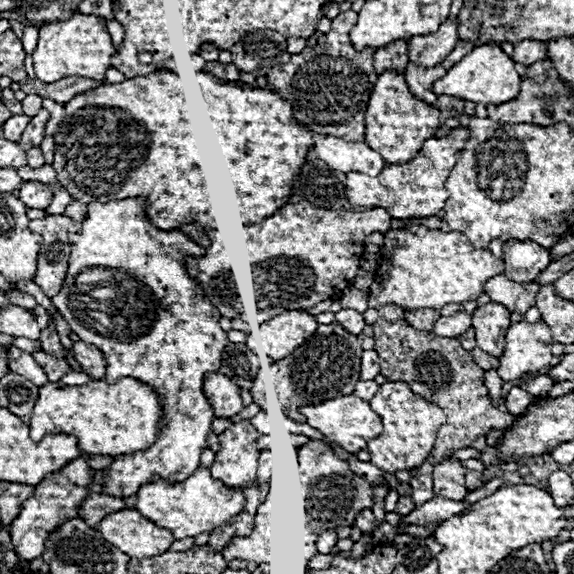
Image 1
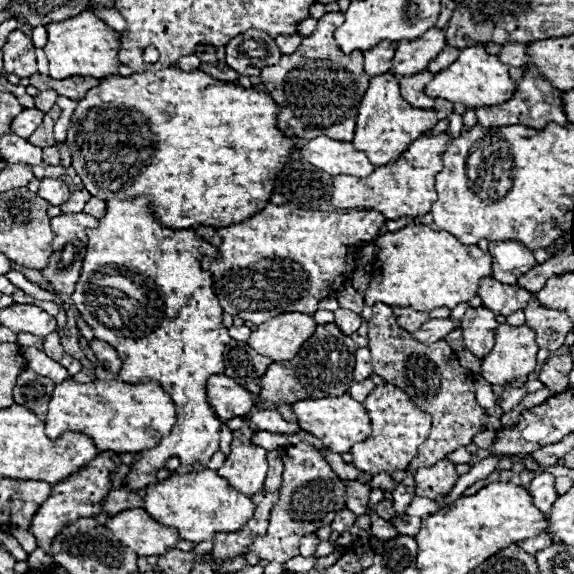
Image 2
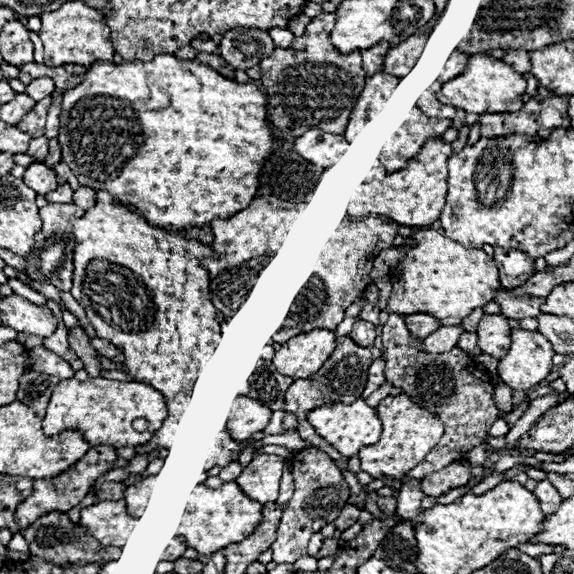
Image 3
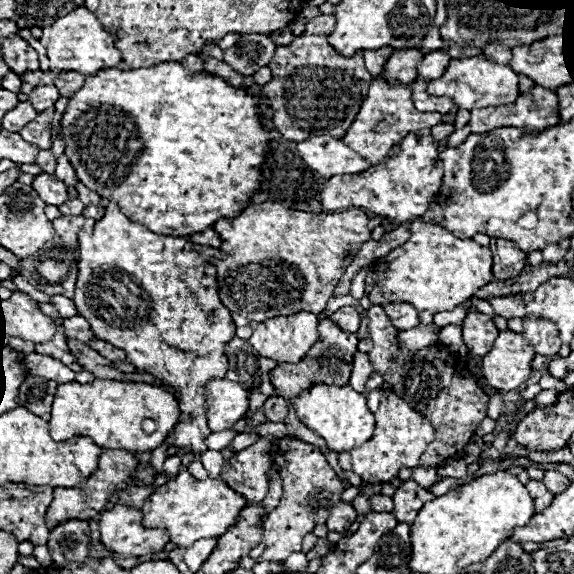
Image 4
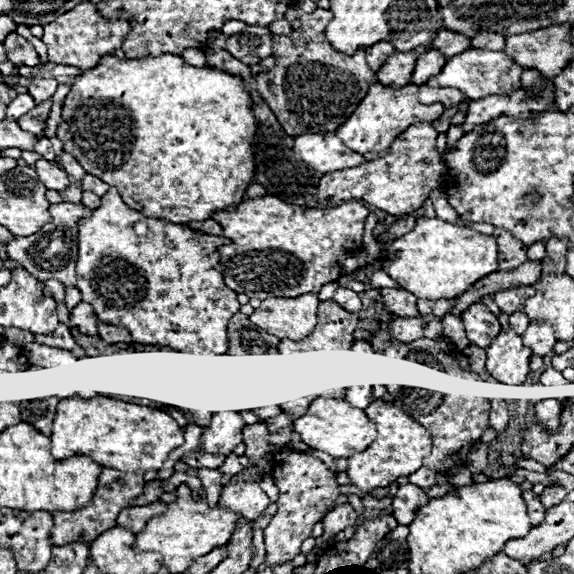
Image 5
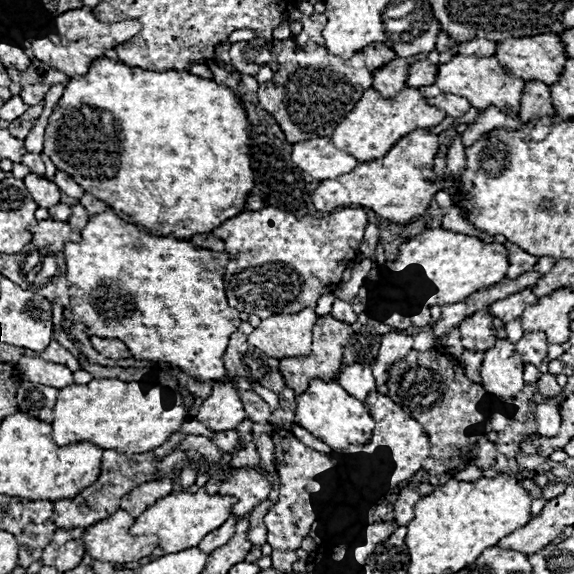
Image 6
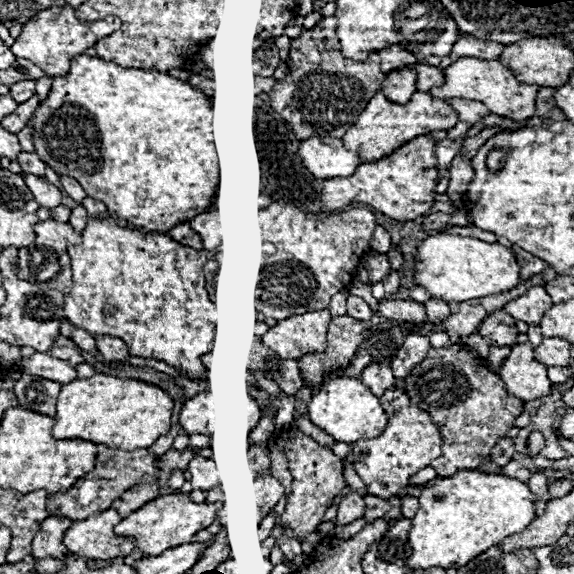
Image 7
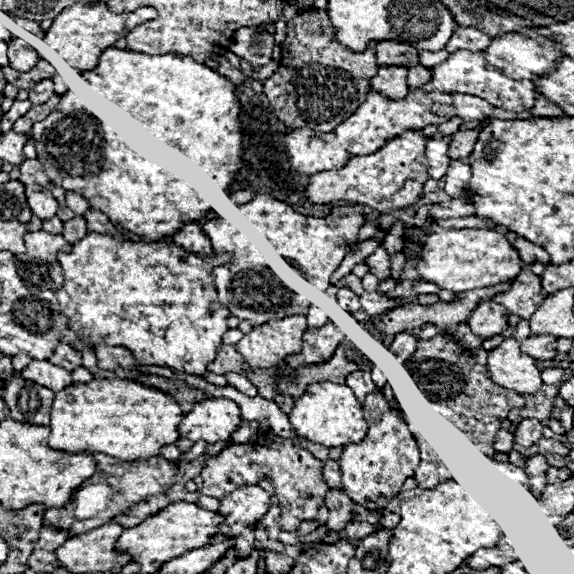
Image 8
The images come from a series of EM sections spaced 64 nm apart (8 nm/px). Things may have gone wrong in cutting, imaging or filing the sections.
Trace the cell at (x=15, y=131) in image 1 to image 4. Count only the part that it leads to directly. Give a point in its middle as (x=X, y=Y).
(x=14, y=120)

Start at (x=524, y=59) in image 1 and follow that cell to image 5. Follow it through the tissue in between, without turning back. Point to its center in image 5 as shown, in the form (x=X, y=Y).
(x=492, y=41)

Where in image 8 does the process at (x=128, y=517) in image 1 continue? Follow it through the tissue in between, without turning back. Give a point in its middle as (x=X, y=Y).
(x=93, y=553)

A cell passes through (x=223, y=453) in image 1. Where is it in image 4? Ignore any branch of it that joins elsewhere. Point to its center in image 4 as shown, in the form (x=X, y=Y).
(x=245, y=473)

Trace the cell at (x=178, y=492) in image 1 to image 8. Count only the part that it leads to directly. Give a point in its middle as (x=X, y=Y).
(x=182, y=527)

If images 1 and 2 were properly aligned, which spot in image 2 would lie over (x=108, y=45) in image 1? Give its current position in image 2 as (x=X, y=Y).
(x=117, y=43)

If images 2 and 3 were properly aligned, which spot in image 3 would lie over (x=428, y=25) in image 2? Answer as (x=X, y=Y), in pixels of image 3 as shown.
(x=422, y=21)

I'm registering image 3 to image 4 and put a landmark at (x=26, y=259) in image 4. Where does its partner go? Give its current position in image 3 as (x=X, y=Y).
(x=17, y=250)

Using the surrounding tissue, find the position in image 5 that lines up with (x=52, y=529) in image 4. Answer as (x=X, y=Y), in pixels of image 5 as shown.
(x=50, y=553)

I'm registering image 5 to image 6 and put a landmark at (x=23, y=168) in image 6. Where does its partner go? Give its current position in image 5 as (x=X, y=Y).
(x=34, y=155)

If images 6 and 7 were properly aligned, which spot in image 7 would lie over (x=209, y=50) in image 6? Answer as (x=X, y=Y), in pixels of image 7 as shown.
(x=184, y=51)

